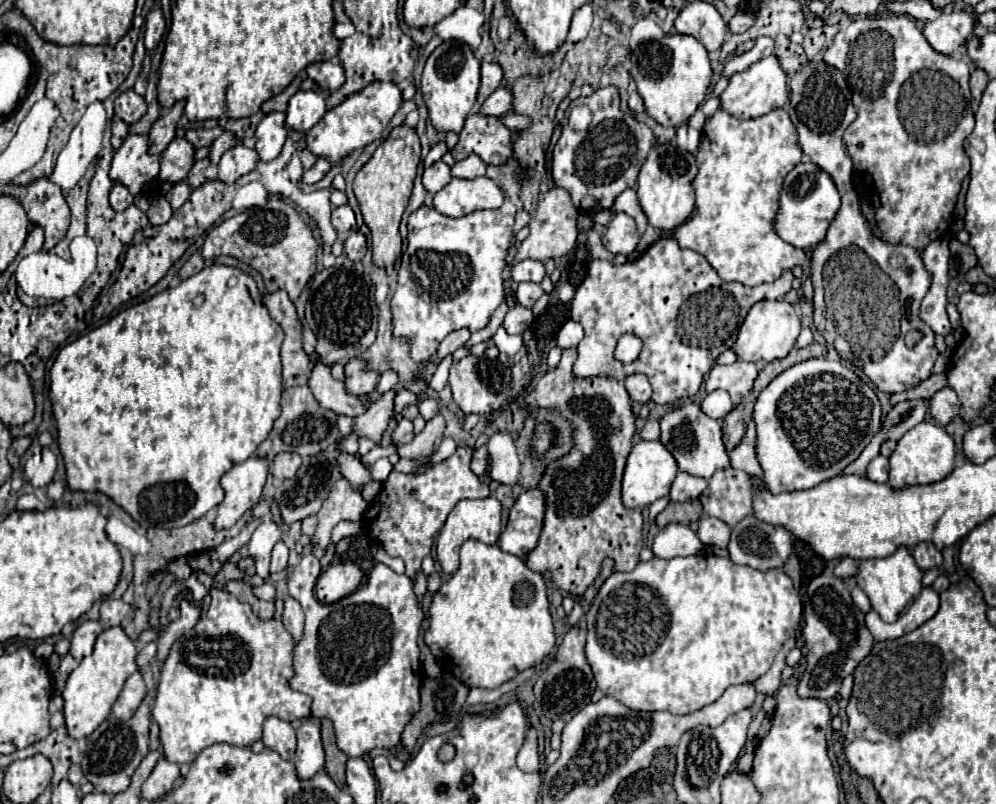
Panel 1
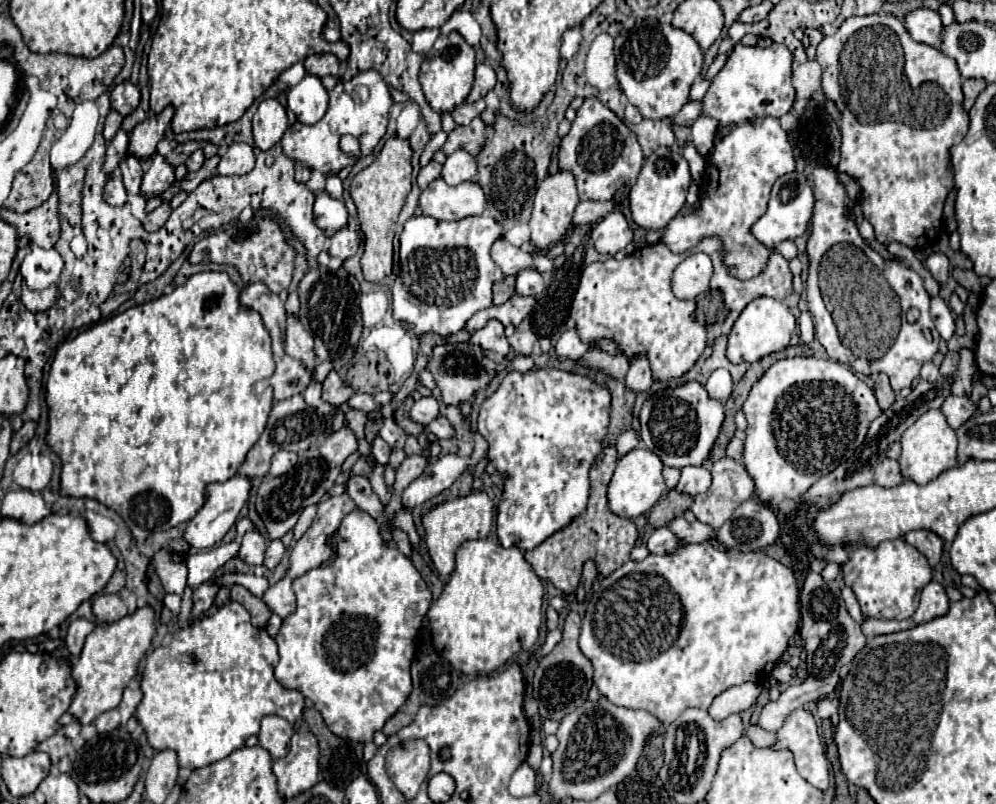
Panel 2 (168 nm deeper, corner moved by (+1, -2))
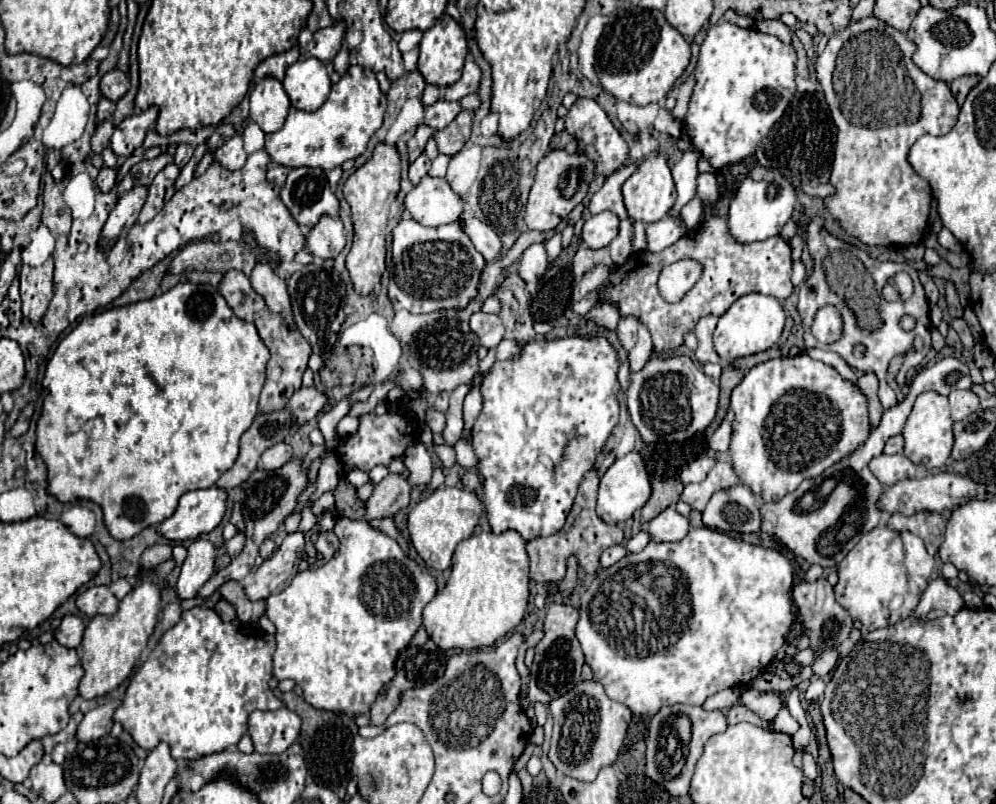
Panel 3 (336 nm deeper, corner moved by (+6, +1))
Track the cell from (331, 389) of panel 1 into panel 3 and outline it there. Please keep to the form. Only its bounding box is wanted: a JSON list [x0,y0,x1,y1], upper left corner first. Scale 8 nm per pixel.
[251,262,295,330]

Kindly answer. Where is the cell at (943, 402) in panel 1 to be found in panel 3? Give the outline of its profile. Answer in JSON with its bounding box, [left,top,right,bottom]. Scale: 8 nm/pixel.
[949,390,979,422]

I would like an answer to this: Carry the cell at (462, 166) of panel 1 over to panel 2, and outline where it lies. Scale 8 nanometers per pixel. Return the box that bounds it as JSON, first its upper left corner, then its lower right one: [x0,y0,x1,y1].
[442,149,478,185]

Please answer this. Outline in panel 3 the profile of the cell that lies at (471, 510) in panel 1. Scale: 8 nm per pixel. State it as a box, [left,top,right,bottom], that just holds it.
[407,486,481,570]

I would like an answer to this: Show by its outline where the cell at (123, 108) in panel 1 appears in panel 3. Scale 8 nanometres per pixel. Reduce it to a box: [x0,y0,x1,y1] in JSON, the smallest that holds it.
[101,70,129,102]

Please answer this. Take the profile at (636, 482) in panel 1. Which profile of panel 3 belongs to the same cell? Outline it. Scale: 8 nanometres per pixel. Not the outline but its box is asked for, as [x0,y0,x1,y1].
[597,452,651,524]

